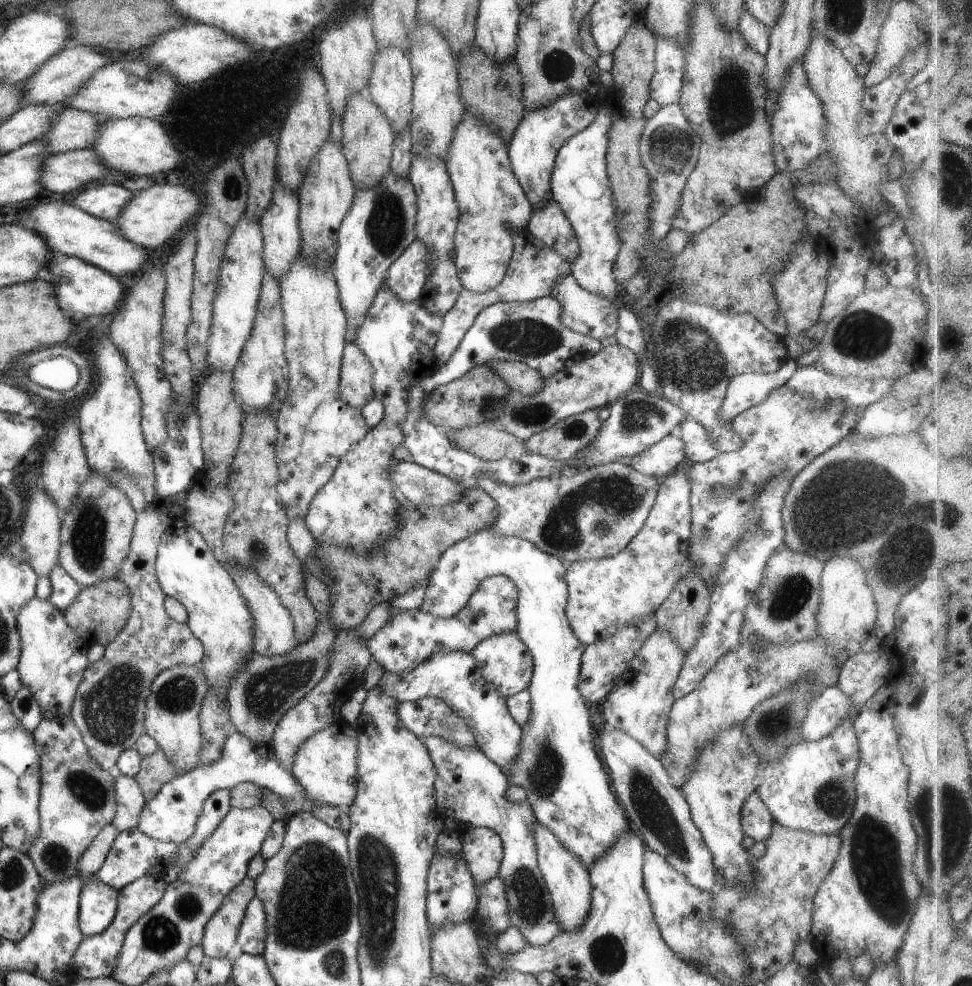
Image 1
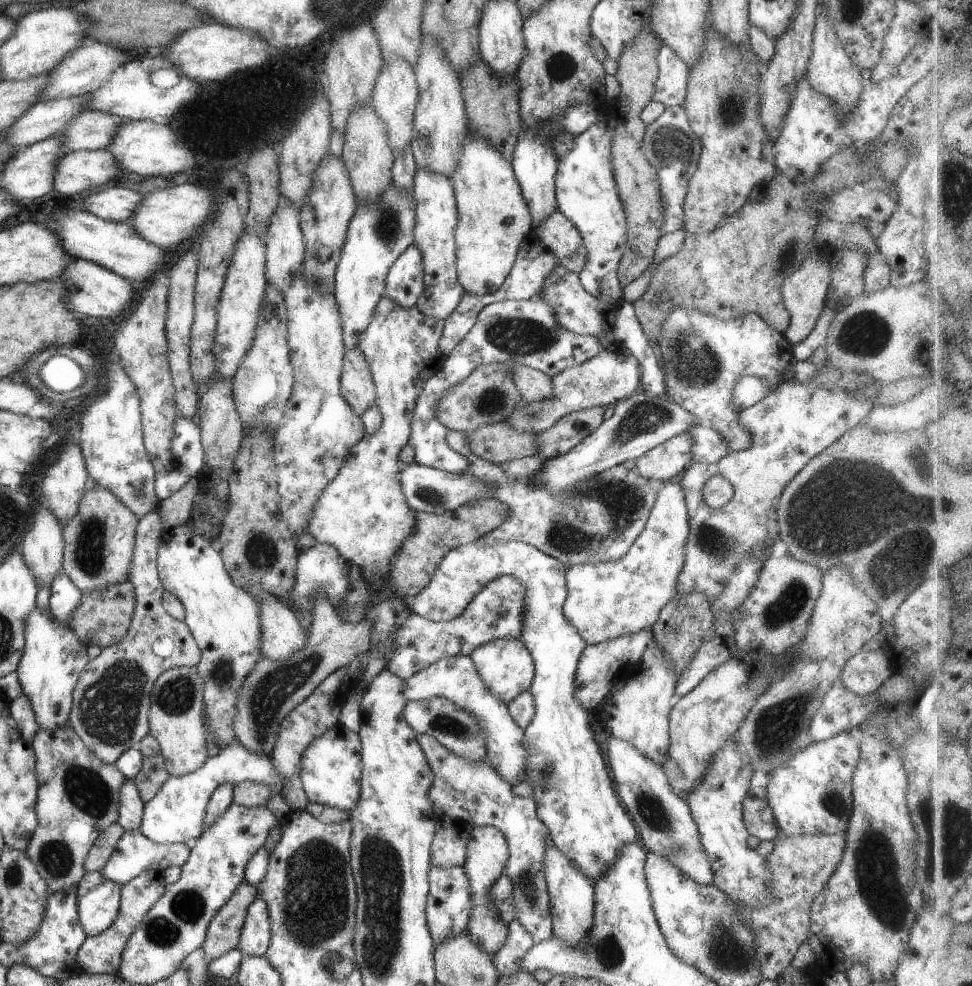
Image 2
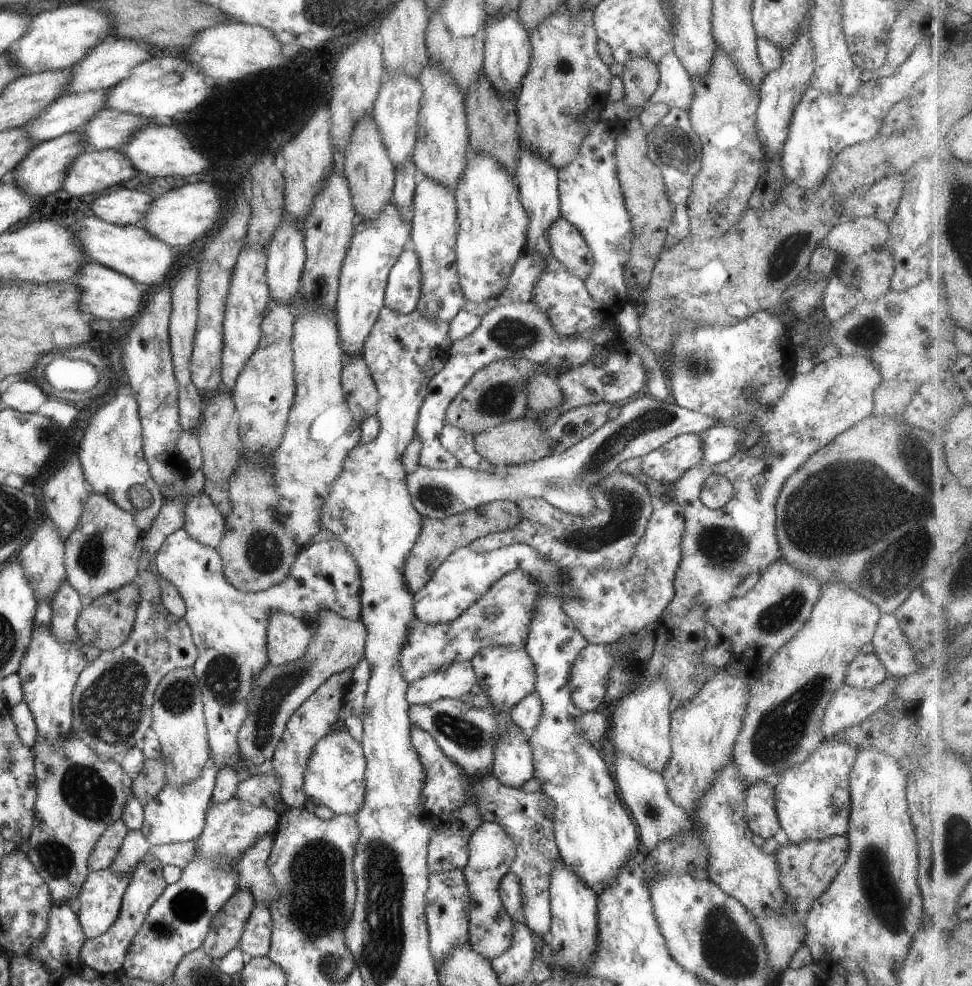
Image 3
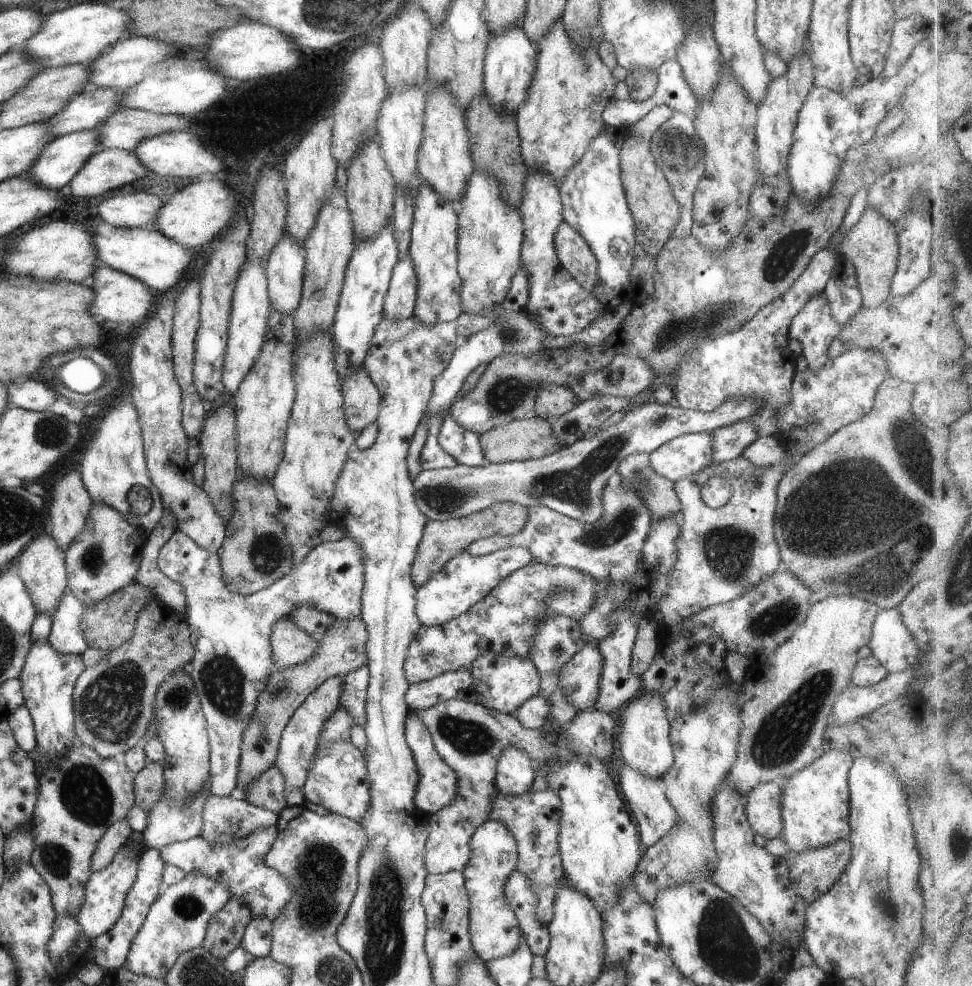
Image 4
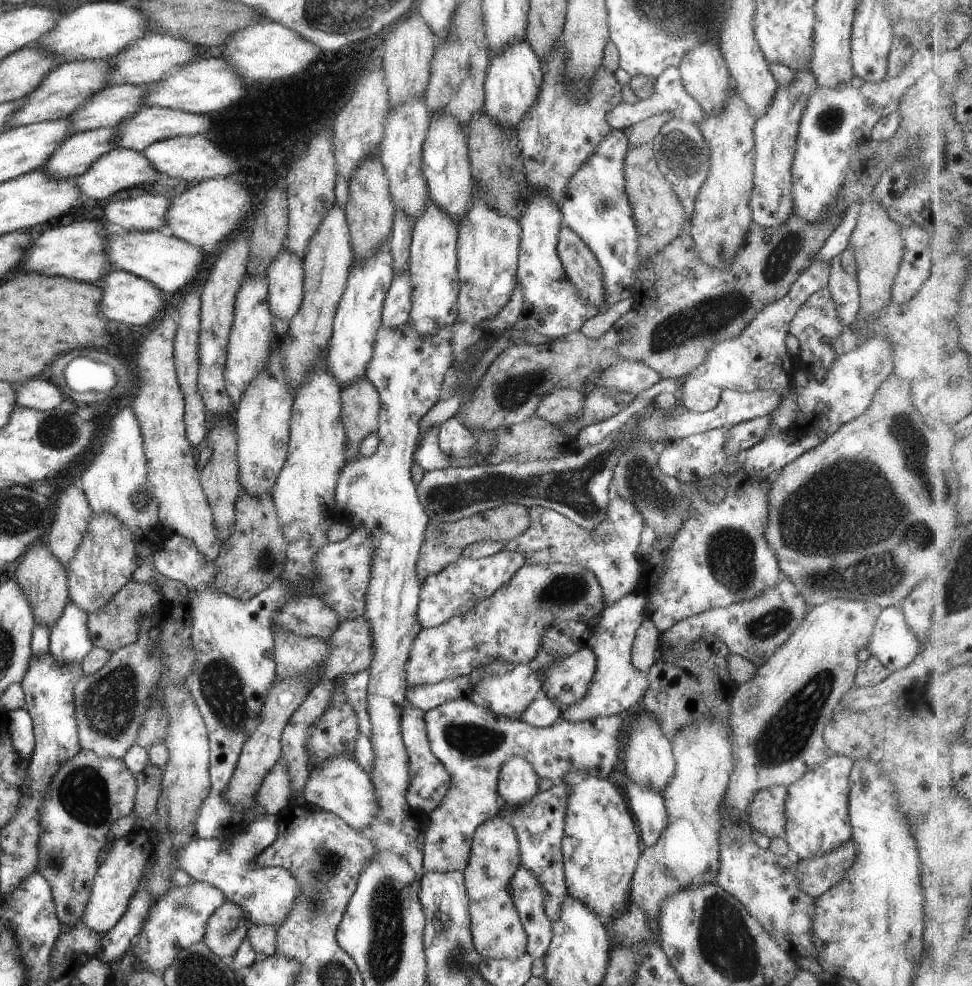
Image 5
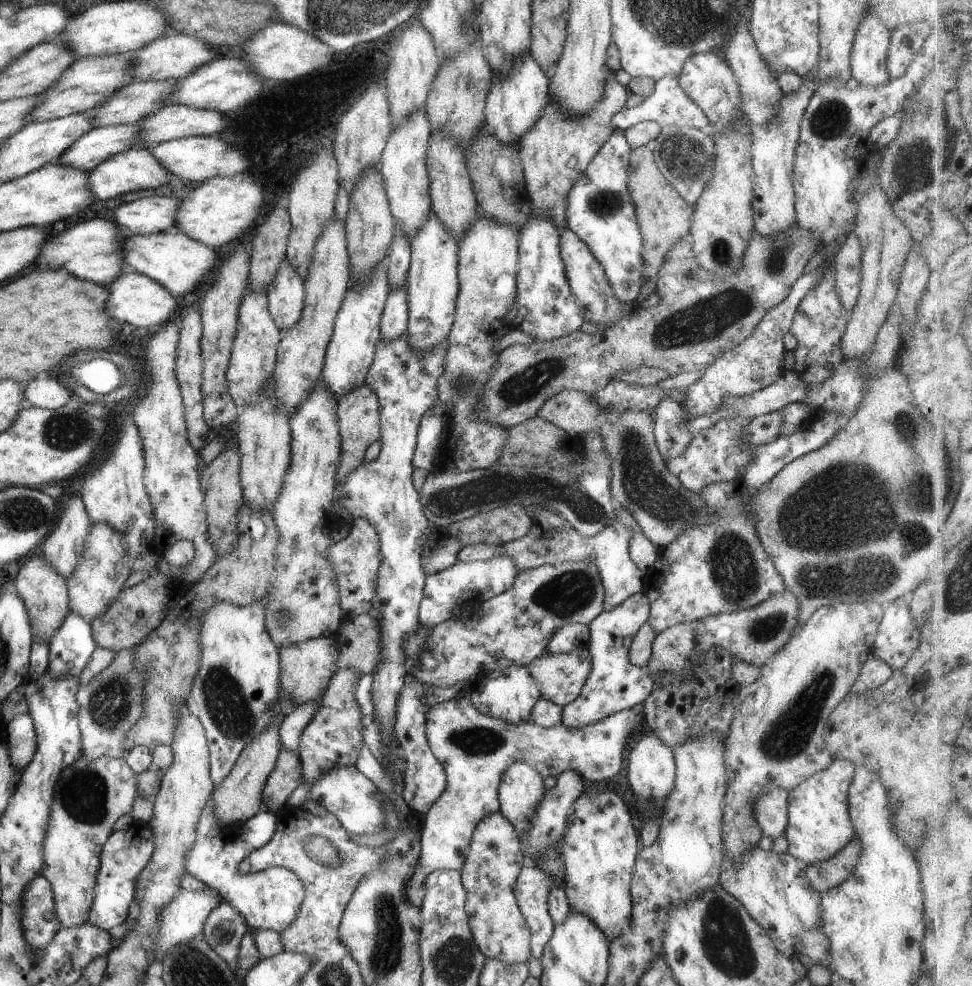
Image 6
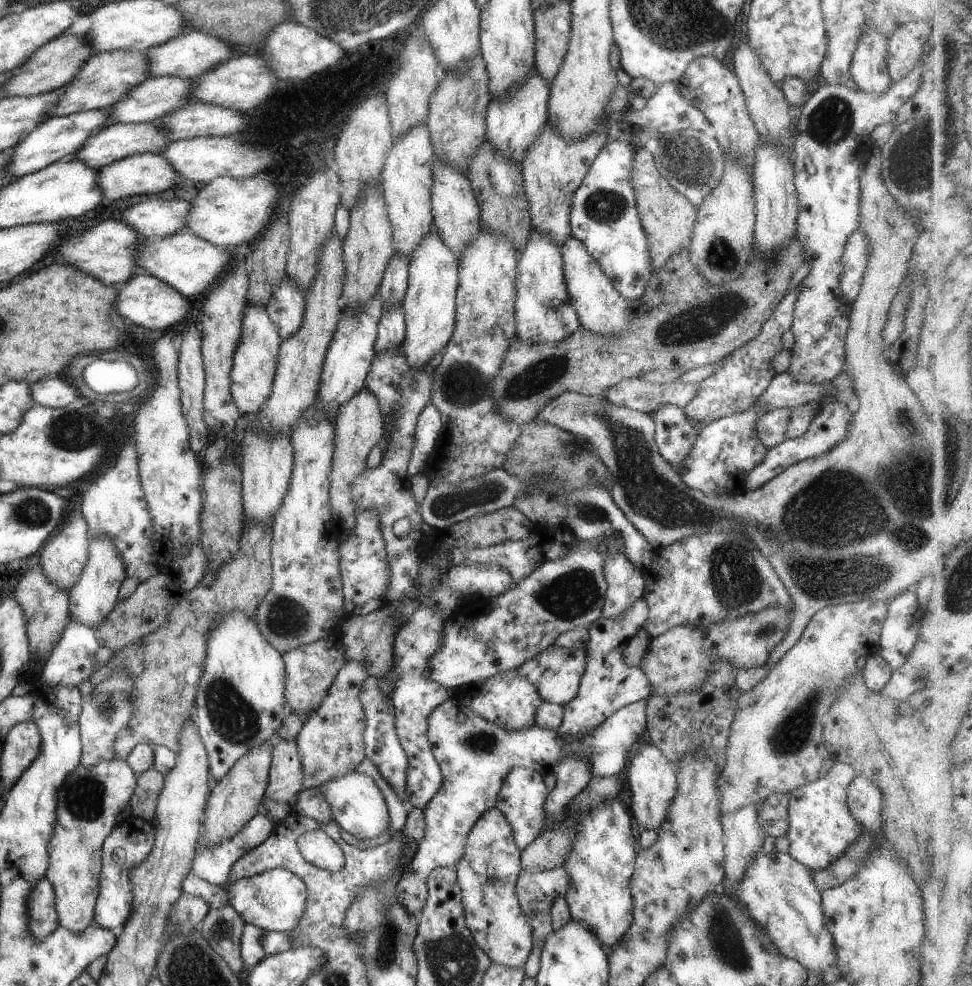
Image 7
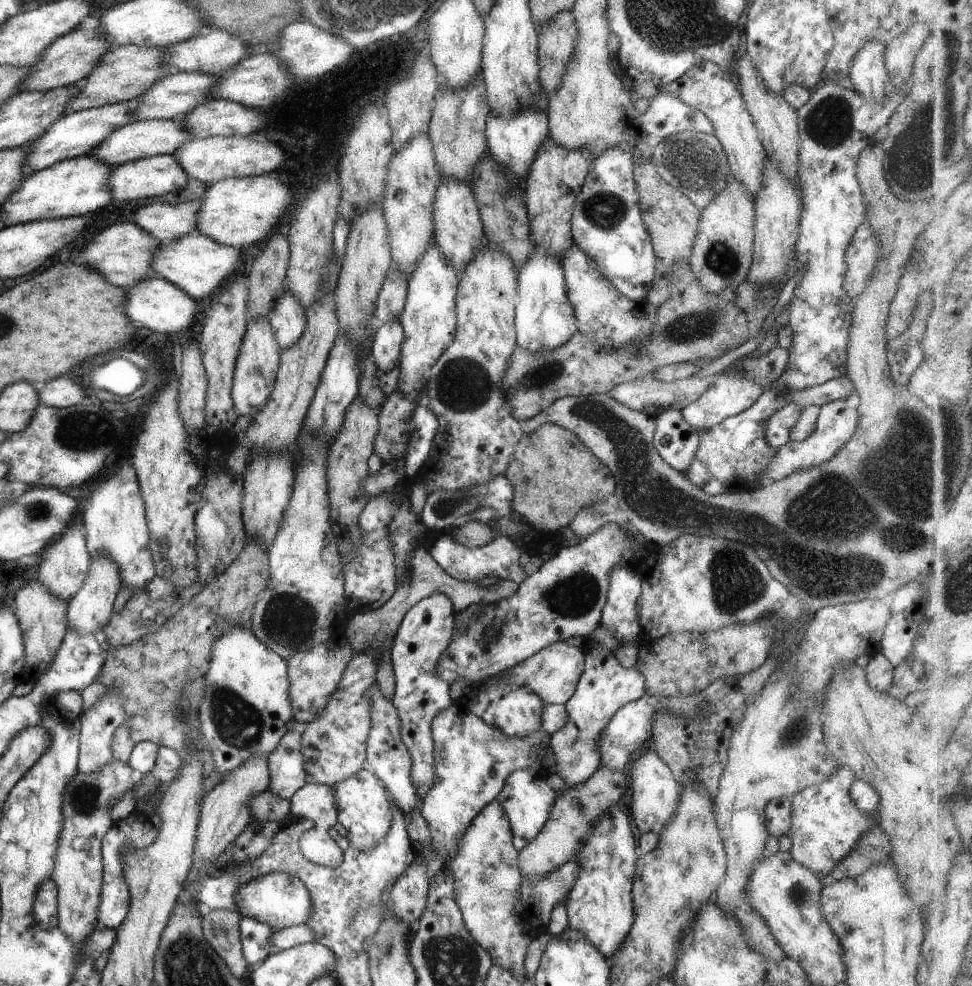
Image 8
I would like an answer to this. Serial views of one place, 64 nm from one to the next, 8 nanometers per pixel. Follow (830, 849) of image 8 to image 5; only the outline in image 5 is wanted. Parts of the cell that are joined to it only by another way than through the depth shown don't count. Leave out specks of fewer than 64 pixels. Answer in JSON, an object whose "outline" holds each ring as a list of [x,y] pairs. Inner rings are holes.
{"outline":[[[827,752],[826,758],[813,769],[807,770],[798,780],[786,786],[784,803],[784,830],[782,836],[786,841],[790,856],[794,859],[807,859],[814,855],[821,855],[839,847],[850,839],[850,825],[848,822],[848,783],[847,778],[852,768],[849,758]]]}

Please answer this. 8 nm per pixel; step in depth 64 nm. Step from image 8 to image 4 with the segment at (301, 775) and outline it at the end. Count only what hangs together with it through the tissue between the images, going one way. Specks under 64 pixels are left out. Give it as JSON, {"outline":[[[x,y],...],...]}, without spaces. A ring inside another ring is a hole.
{"outline":[[[271,766],[265,772],[261,772],[261,776],[257,776],[251,784],[247,784],[247,788],[243,788],[239,797],[252,806],[279,814],[287,807],[283,794],[284,786],[285,780],[279,768]]]}

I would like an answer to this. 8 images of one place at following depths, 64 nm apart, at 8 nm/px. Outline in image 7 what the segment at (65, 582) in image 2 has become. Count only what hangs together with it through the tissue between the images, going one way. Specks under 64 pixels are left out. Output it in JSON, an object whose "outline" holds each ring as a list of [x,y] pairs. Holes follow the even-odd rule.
{"outline":[[[69,619],[59,639],[48,653],[41,678],[39,678],[39,688],[47,685],[78,687],[82,681],[88,679],[92,672],[95,671],[93,670],[94,653],[98,647],[99,644],[93,634],[93,628],[89,629],[84,625],[79,625],[79,622]]]}

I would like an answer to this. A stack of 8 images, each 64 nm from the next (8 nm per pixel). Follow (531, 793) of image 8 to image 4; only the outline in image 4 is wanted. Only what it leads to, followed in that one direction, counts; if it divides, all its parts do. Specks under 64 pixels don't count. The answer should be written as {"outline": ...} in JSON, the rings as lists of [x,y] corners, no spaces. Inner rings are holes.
{"outline":[[[511,746],[503,748],[495,766],[495,787],[505,796],[521,796],[531,791],[537,772],[529,756]]]}

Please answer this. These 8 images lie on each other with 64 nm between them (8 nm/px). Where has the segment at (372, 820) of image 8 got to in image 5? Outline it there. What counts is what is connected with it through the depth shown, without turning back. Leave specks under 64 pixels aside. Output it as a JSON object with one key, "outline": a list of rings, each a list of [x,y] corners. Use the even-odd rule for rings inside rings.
{"outline":[[[336,753],[311,768],[306,784],[300,791],[302,798],[321,811],[339,816],[350,828],[365,831],[376,814],[375,796],[370,777],[356,762],[354,756]]]}

